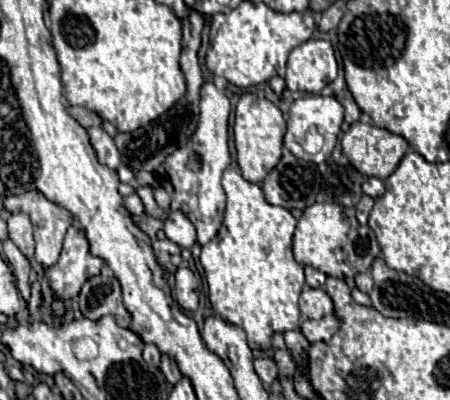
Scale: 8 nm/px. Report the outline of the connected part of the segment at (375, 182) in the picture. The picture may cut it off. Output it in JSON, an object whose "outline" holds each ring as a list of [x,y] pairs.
{"outline":[[[366,178],[366,182],[362,184],[362,190],[364,190],[364,194],[368,194],[368,196],[372,196],[372,198],[378,198],[378,196],[382,196],[384,194],[384,180],[380,180],[380,178]]]}

